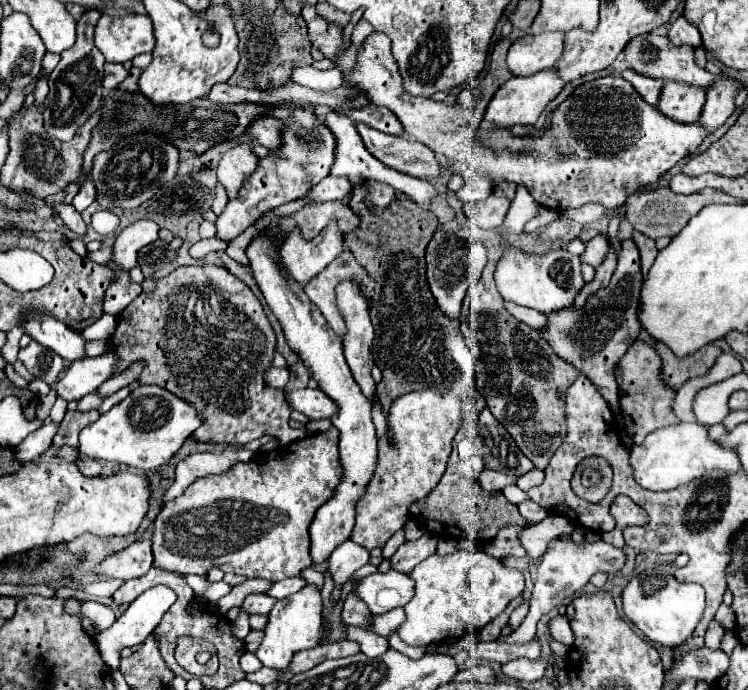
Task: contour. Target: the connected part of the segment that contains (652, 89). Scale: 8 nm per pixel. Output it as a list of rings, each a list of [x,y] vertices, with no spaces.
[[[623,70],[621,76],[641,94],[641,98],[647,102],[647,104],[655,104],[657,102],[657,96],[659,96],[659,90],[663,86],[663,82],[657,82],[653,78],[645,78],[641,74],[637,74],[635,70]]]

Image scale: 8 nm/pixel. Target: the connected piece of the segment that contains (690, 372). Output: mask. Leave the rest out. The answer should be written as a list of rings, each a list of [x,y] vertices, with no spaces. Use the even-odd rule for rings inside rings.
[[[655,342],[653,348],[663,362],[663,368],[661,368],[663,384],[671,390],[679,390],[687,380],[707,374],[715,364],[715,360],[723,354],[723,350],[717,348],[715,344],[707,344],[701,350],[683,358],[673,354],[673,350],[669,350],[663,342]]]

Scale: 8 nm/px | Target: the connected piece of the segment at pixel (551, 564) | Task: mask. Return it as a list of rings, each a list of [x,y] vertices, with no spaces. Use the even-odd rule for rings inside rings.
[[[571,538],[551,540],[545,554],[543,554],[543,560],[537,568],[537,580],[533,584],[529,614],[511,636],[503,636],[501,640],[503,642],[529,642],[529,640],[533,640],[535,624],[543,614],[547,614],[553,606],[561,604],[565,598],[573,596],[579,588],[583,588],[593,574],[597,574],[597,572],[611,574],[611,572],[623,568],[623,564],[625,564],[625,552],[603,542],[603,540],[597,540],[597,542],[589,542],[589,540],[573,542]]]

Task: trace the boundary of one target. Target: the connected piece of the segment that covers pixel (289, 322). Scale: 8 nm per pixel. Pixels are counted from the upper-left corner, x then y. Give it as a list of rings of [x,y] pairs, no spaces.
[[[279,222],[271,224],[269,228],[261,230],[251,240],[245,254],[249,258],[249,266],[265,296],[267,306],[281,322],[281,328],[285,332],[289,346],[299,354],[303,364],[307,364],[307,368],[311,370],[311,376],[319,382],[319,388],[325,394],[329,394],[329,398],[333,398],[339,406],[339,412],[333,416],[331,422],[341,432],[339,464],[341,464],[343,476],[341,476],[341,482],[335,488],[333,496],[317,510],[315,524],[311,524],[311,558],[313,558],[313,562],[323,562],[351,534],[351,528],[355,524],[357,502],[365,496],[367,484],[371,482],[371,478],[375,474],[377,436],[375,436],[375,426],[371,420],[371,402],[361,394],[361,388],[357,386],[357,382],[345,362],[341,338],[337,338],[337,334],[333,334],[333,330],[327,324],[327,320],[323,318],[321,310],[309,300],[303,286],[281,268],[281,256],[279,256],[281,234],[283,232],[279,230]]]

